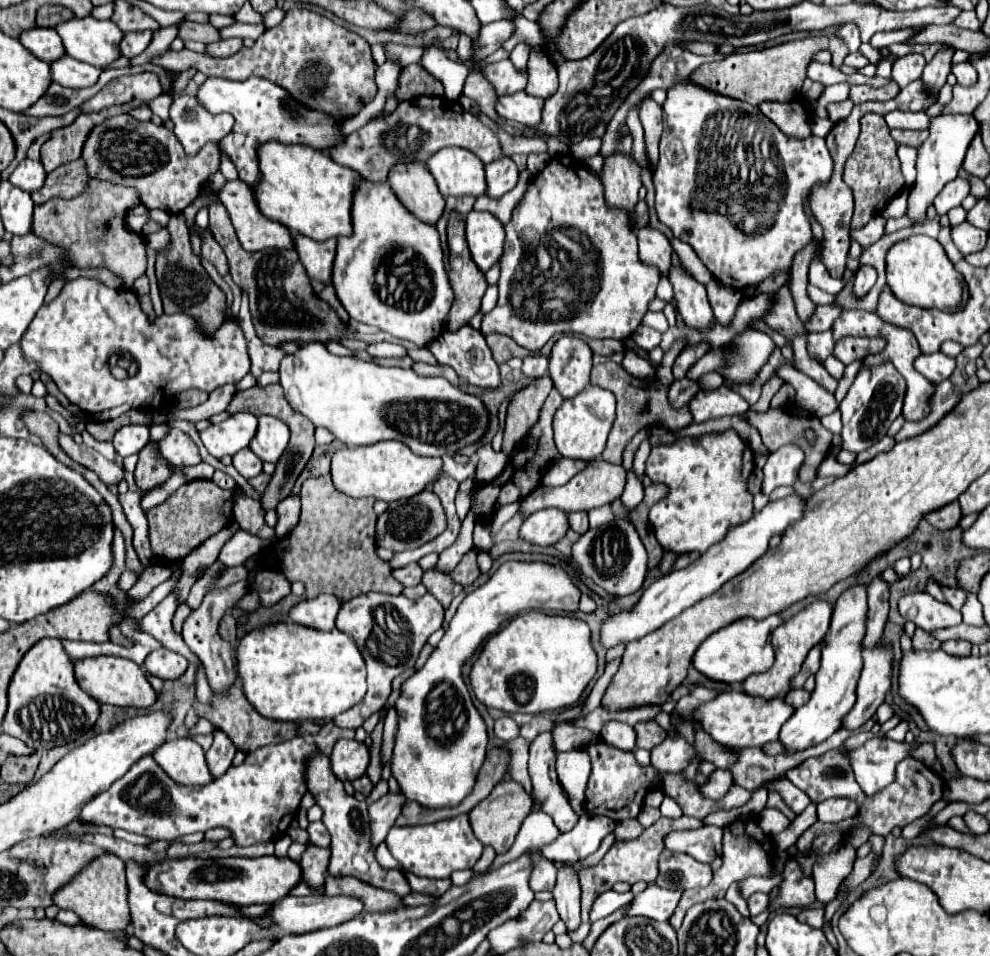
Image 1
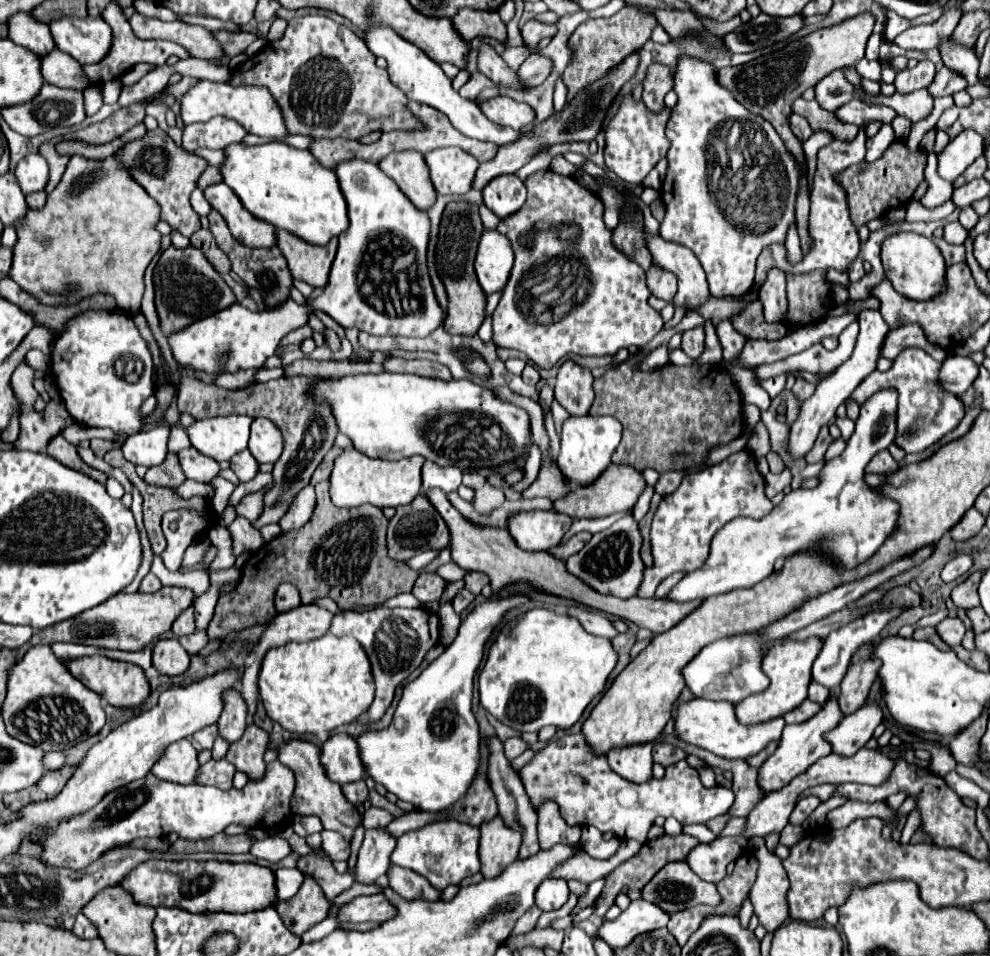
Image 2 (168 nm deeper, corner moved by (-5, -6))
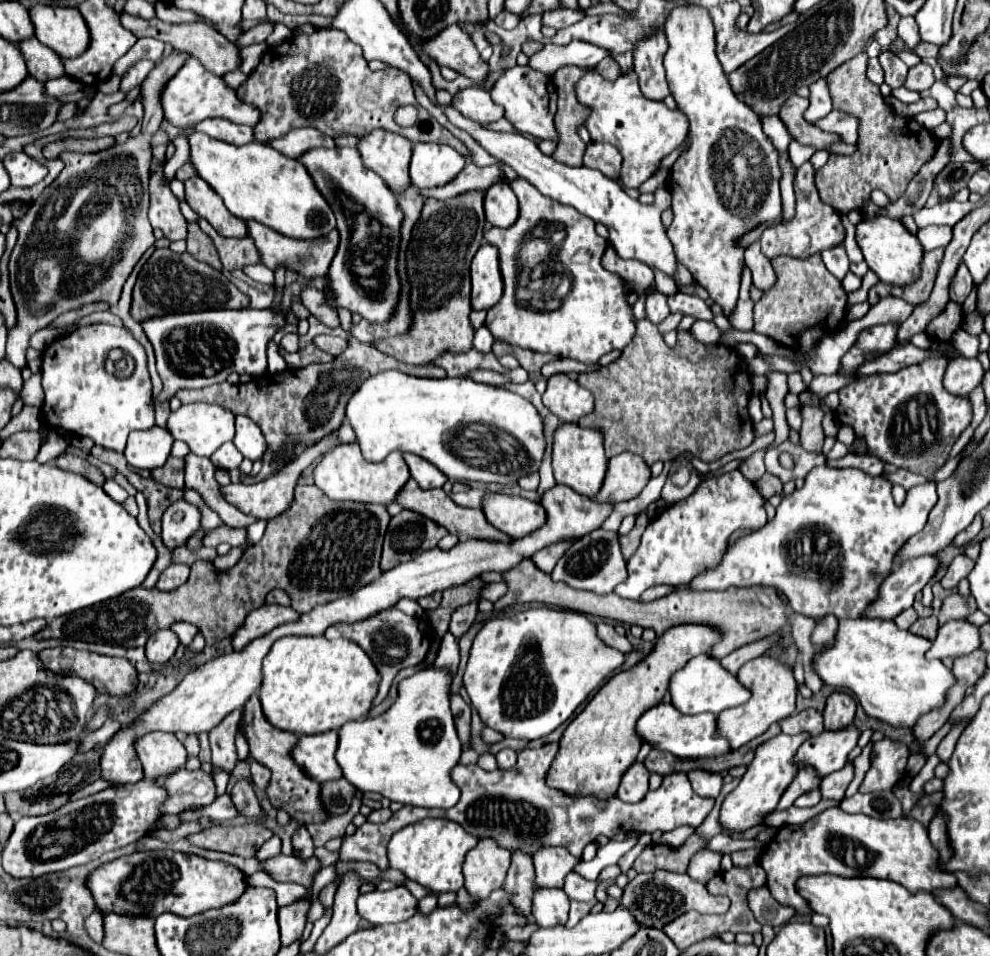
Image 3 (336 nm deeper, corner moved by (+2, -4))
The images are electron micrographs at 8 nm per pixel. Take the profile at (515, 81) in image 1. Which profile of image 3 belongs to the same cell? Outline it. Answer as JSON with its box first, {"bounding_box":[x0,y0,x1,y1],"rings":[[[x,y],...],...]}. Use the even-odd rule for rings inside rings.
{"bounding_box":[528,39,610,75],"rings":[[[574,39],[568,45],[554,45],[554,43],[544,45],[544,49],[540,53],[530,57],[528,65],[536,71],[552,75],[564,65],[592,67],[592,65],[600,63],[604,57],[610,57],[608,49]]]}

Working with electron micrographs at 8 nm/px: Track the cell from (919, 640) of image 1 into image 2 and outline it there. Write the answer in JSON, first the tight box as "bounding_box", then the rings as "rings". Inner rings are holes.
{"bounding_box":[913,627,949,651],"rings":[[[923,627],[923,629],[915,629],[913,639],[923,639],[923,641],[933,643],[933,645],[935,645],[935,647],[939,647],[941,651],[949,651],[949,645],[941,641],[941,637],[939,637],[939,635],[937,635],[937,631],[935,631],[935,627]]]}

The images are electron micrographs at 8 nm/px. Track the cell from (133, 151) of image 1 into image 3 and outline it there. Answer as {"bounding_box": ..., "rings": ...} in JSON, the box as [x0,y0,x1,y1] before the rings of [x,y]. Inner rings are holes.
{"bounding_box":[150,169,186,241],"rings":[[[162,169],[150,177],[150,223],[156,229],[164,231],[164,237],[170,241],[186,239],[186,219],[178,209],[178,199],[162,183]]]}

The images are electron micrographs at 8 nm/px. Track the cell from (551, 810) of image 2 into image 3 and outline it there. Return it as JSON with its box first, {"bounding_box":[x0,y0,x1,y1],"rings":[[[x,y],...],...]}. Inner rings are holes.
{"bounding_box":[534,847,578,889],"rings":[[[562,847],[540,849],[534,855],[534,887],[536,889],[562,889],[566,875],[574,869],[578,859],[570,857]]]}

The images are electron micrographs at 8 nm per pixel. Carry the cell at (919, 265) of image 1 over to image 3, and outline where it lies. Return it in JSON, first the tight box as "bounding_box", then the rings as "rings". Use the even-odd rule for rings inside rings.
{"bounding_box":[856,215,924,285],"rings":[[[888,215],[862,219],[856,225],[856,243],[862,249],[864,261],[868,263],[870,271],[874,271],[880,281],[892,285],[908,285],[920,277],[920,261],[924,257],[922,245],[918,237],[902,225],[900,219],[892,219]]]}

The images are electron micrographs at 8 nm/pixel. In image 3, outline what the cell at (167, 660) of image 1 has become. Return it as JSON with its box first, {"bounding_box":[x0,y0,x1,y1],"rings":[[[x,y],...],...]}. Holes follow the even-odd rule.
{"bounding_box":[146,629,178,663],"rings":[[[166,629],[166,631],[158,631],[154,633],[154,637],[150,637],[150,641],[146,643],[146,657],[152,663],[166,663],[174,657],[176,647],[178,647],[178,637],[174,631]]]}

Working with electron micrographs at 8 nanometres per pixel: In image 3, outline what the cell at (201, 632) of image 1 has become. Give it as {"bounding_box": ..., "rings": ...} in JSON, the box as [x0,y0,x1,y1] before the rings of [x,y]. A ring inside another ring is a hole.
{"bounding_box":[208,713,242,773],"rings":[[[230,713],[224,721],[220,721],[220,725],[210,729],[208,737],[210,737],[210,747],[212,747],[212,767],[214,769],[232,773],[234,767],[238,765],[234,739],[236,739],[240,717],[242,717],[240,713]]]}

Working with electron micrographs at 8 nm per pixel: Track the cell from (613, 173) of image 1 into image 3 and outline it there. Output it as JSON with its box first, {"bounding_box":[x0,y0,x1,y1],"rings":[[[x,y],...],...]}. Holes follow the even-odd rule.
{"bounding_box":[602,247,654,295],"rings":[[[612,247],[606,249],[606,253],[602,257],[602,267],[606,267],[606,271],[622,277],[622,281],[626,283],[626,289],[630,293],[640,295],[654,283],[654,273],[648,265],[642,265],[634,259],[620,259]]]}

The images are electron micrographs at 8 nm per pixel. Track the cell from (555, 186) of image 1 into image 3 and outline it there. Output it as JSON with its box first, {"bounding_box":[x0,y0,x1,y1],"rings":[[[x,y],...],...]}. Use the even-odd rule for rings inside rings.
{"bounding_box":[484,177,634,365],"rings":[[[522,177],[512,181],[510,187],[520,203],[518,221],[510,229],[492,227],[484,233],[484,239],[498,249],[504,279],[502,301],[488,311],[486,327],[498,341],[540,353],[552,353],[556,357],[570,357],[588,365],[596,363],[612,349],[624,349],[634,337],[634,315],[632,307],[626,303],[628,289],[624,293],[622,279],[602,267],[602,245],[608,245],[608,241],[594,231],[594,221],[578,213],[574,207],[544,197],[528,181],[522,181]]]}

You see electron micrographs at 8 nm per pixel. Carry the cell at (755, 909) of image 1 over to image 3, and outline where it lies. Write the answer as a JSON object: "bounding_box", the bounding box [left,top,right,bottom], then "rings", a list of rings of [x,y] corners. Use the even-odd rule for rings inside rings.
{"bounding_box":[748,887,796,927],"rings":[[[766,887],[752,889],[748,893],[748,901],[750,901],[750,909],[752,909],[752,913],[760,925],[780,927],[796,915],[796,909],[778,905]]]}

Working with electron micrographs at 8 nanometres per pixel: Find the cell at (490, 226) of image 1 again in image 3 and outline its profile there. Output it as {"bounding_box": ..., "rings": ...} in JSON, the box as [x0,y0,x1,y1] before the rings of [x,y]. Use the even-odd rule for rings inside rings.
{"bounding_box":[472,245,502,311],"rings":[[[482,245],[472,259],[472,309],[488,311],[502,297],[502,275],[498,267],[498,251],[492,245]]]}

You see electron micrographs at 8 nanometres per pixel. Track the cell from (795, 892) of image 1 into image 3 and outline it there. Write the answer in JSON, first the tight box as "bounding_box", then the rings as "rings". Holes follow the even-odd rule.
{"bounding_box":[760,807,956,915],"rings":[[[840,807],[826,809],[806,821],[804,825],[786,825],[778,829],[776,837],[766,845],[760,865],[764,867],[768,875],[768,889],[772,897],[780,905],[794,907],[802,915],[810,915],[810,907],[806,901],[798,895],[796,891],[796,879],[800,875],[822,875],[822,873],[832,873],[832,875],[842,875],[842,877],[878,877],[878,879],[888,879],[904,885],[908,891],[934,891],[938,887],[954,887],[956,877],[948,875],[938,869],[938,851],[930,845],[928,839],[928,829],[910,817],[904,819],[872,819],[866,815],[848,815]]]}

